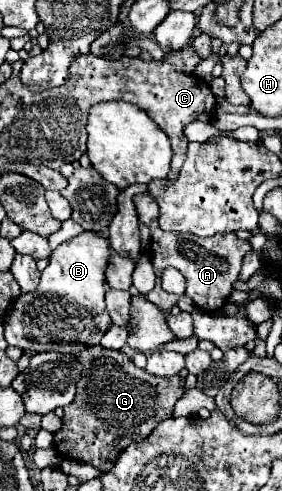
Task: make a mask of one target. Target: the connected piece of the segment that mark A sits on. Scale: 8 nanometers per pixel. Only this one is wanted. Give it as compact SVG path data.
M141 193L133 201L135 201L137 213L139 213L139 221L143 221L151 229L151 263L153 263L153 269L155 269L155 275L157 275L155 289L149 291L145 297L153 305L157 305L161 313L169 315L173 305L177 303L177 295L171 295L161 287L161 273L167 267L175 267L187 279L185 293L193 299L193 303L207 313L219 311L225 305L225 301L227 301L227 297L233 289L233 283L237 281L237 277L241 273L243 257L253 253L253 247L249 245L249 241L237 239L235 233L223 233L223 235L217 233L217 235L211 235L211 237L205 237L205 239L193 237L189 233L167 233L167 231L159 229L159 221L157 221L159 207L149 193Z

